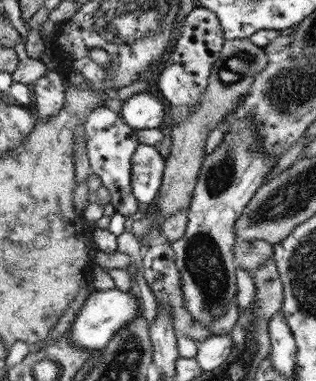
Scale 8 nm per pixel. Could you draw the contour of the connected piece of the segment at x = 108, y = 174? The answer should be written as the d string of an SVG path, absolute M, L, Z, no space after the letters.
M105 105L97 107L87 116L87 120L82 124L82 129L86 138L86 155L91 173L97 175L110 192L114 210L130 219L139 211L138 200L134 198L131 189L132 155L140 145L134 130Z

